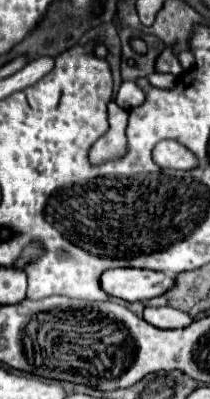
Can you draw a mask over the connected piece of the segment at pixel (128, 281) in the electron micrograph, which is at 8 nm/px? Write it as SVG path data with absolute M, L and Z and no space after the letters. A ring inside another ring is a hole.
M113 268L101 274L99 284L107 296L127 302L141 302L167 292L173 286L173 278L153 270Z

